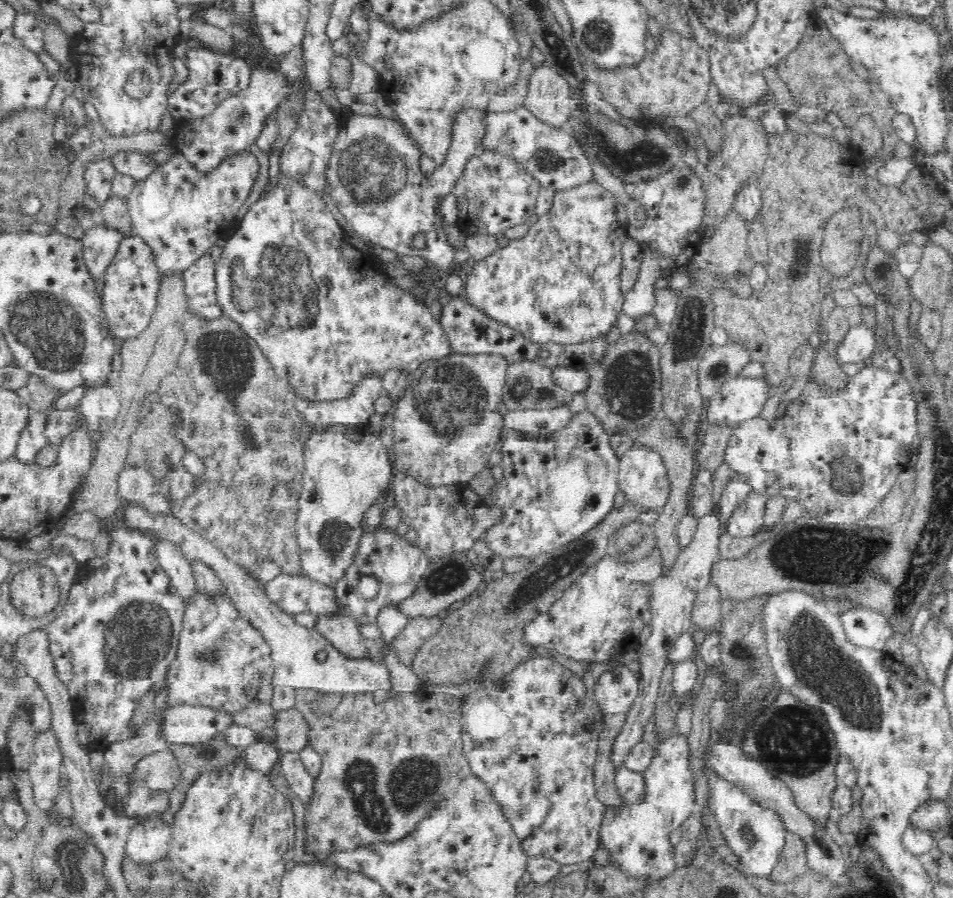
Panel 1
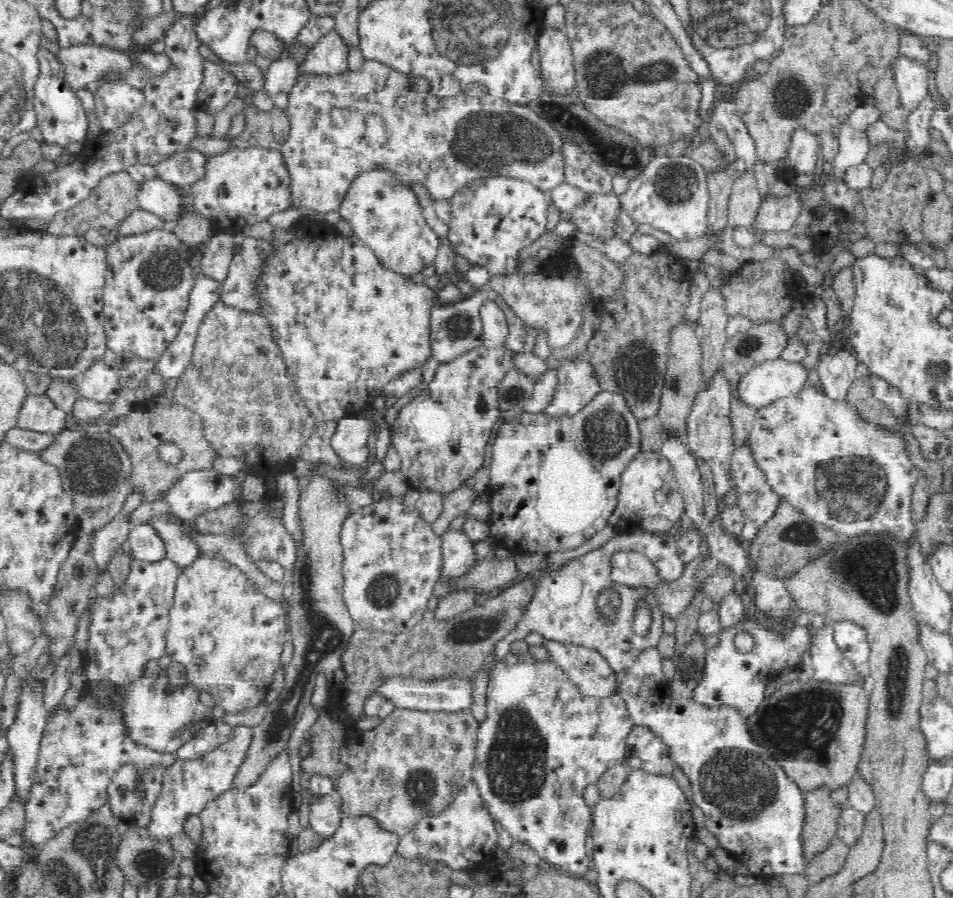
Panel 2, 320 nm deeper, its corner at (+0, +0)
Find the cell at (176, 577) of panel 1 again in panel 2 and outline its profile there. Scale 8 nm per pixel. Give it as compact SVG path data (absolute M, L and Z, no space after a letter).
M150 524L132 528L126 542L133 559L156 563L167 558L164 540Z

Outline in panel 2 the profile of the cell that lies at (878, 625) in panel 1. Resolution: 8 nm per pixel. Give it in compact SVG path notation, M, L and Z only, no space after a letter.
M841 620L832 622L834 640L845 658L865 666L870 657L870 641L866 629L854 621Z

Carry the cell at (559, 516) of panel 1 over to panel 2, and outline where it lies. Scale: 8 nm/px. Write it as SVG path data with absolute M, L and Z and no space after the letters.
M604 390L600 394L596 394L588 404L571 417L569 416L554 416L550 413L530 414L524 410L520 410L518 414L509 421L501 421L499 429L495 435L494 444L492 446L492 462L490 469L490 482L486 494L486 498L491 503L491 511L489 514L489 533L488 537L494 548L504 549L512 556L517 554L529 553L546 553L572 550L580 547L587 540L593 538L605 526L610 526L609 521L618 504L618 494L621 487L621 474L626 468L628 462L639 450L640 435L637 425L638 420L627 409L625 400L619 394L612 394Z

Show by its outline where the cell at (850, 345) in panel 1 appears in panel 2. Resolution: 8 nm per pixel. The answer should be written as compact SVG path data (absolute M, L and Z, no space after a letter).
M841 346L828 348L820 357L818 374L819 374L819 383L822 385L823 392L828 395L830 398L834 399L844 399L850 385L855 381L859 376L856 370L856 364L858 360L850 354L848 350L844 350Z

